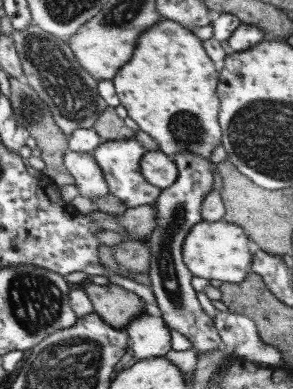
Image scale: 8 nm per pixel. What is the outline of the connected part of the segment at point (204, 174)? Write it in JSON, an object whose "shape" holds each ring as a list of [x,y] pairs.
{"shape":[[[175,154],[173,158],[179,167],[180,177],[176,185],[162,191],[160,197],[156,200],[155,207],[159,211],[159,222],[157,222],[157,228],[152,232],[148,240],[151,245],[151,253],[153,253],[149,270],[153,284],[151,289],[161,310],[162,318],[168,327],[180,332],[189,339],[192,342],[192,351],[196,350],[197,354],[207,354],[207,352],[224,348],[224,340],[219,334],[220,329],[216,327],[216,320],[203,310],[203,306],[201,306],[201,302],[197,298],[197,292],[193,288],[193,284],[191,284],[193,273],[189,270],[188,263],[184,261],[183,250],[185,239],[192,232],[193,226],[204,220],[205,197],[209,196],[209,191],[213,189],[213,168],[216,167],[217,170],[218,166],[215,166],[209,158],[203,158],[199,154]]]}

